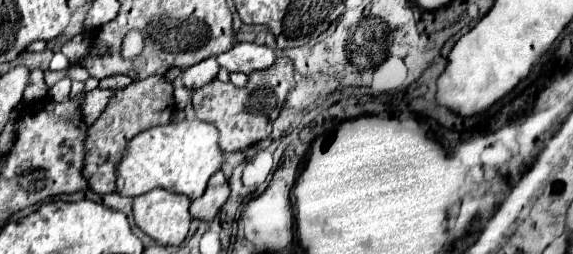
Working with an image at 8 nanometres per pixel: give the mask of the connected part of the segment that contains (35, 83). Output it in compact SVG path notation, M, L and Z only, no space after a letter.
M31 70L31 76L29 76L29 86L27 86L27 90L25 90L23 102L25 102L25 104L39 102L39 100L47 98L47 94L49 94L49 88L47 88L47 84L45 84L43 70Z

